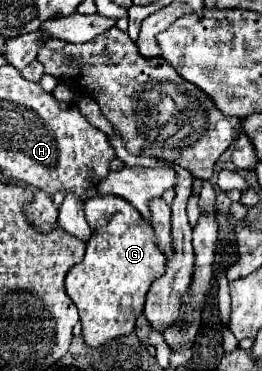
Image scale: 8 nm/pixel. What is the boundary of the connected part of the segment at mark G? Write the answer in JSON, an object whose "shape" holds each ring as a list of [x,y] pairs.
{"shape":[[[91,197],[85,201],[85,217],[93,229],[87,241],[85,259],[71,267],[65,277],[67,295],[79,309],[83,339],[89,347],[125,337],[135,329],[135,319],[143,313],[145,295],[151,283],[163,275],[167,257],[159,251],[153,227],[141,219],[139,211],[121,197]]]}

